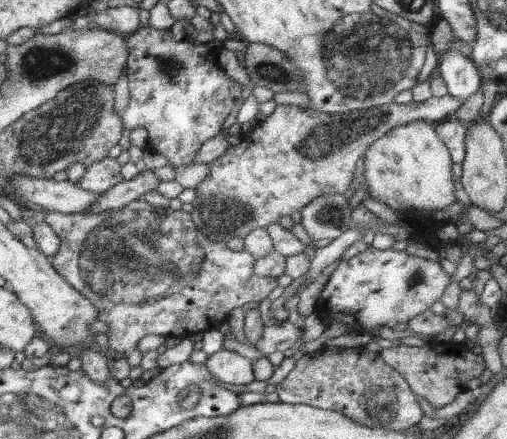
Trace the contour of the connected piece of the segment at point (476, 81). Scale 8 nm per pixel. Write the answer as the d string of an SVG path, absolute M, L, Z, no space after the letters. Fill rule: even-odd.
M451 43L447 52L438 53L441 58L441 78L447 84L448 92L465 102L473 93L481 93L485 79L479 66L455 49Z

